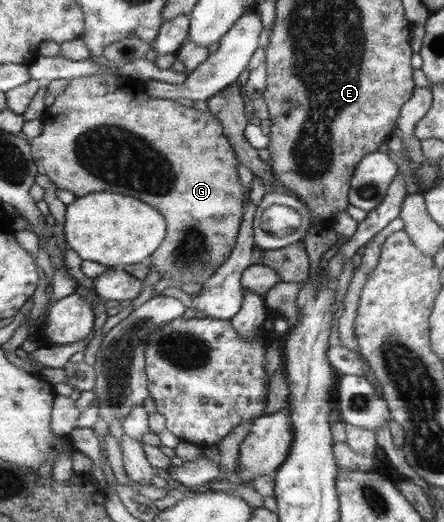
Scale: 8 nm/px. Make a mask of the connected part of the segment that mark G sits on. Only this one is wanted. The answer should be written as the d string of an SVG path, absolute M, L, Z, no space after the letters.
M93 73L93 75L83 76L81 78L71 79L69 87L65 89L65 93L56 97L56 101L49 107L47 112L57 120L57 122L45 122L45 130L43 136L39 138L27 138L22 132L19 138L24 138L31 142L32 152L37 164L38 172L45 175L61 190L69 190L78 198L88 196L95 192L119 192L119 194L127 194L133 198L143 198L143 202L151 202L151 206L163 214L163 220L167 223L167 234L163 238L162 245L151 254L151 263L149 270L156 270L160 273L160 278L169 280L169 287L173 286L181 288L181 284L195 282L195 284L203 284L211 273L220 267L220 265L230 256L232 247L239 230L239 218L241 218L241 198L243 197L243 188L237 180L237 160L236 154L233 154L231 143L224 136L222 124L218 118L207 112L199 112L193 107L185 107L177 103L175 99L155 98L151 94L147 94L144 90L142 82L132 80L121 75L105 75L105 73Z

